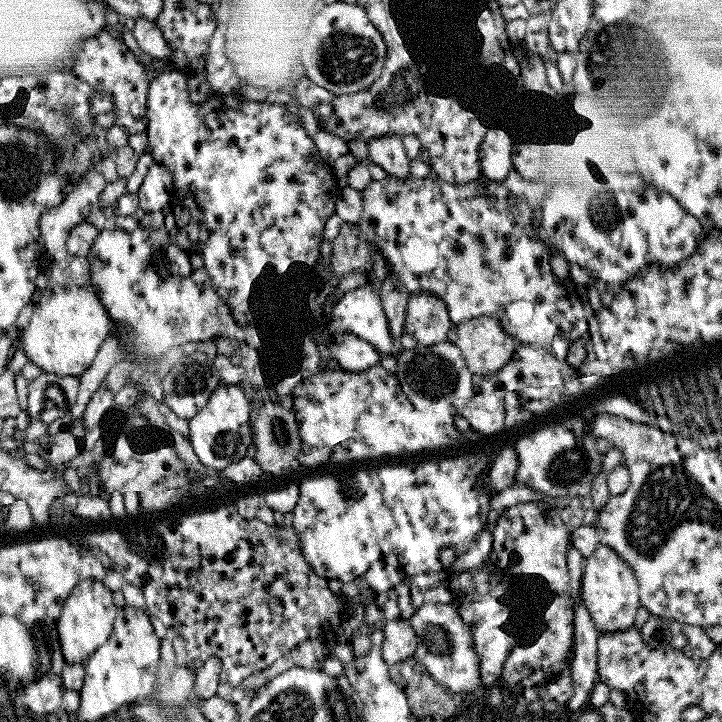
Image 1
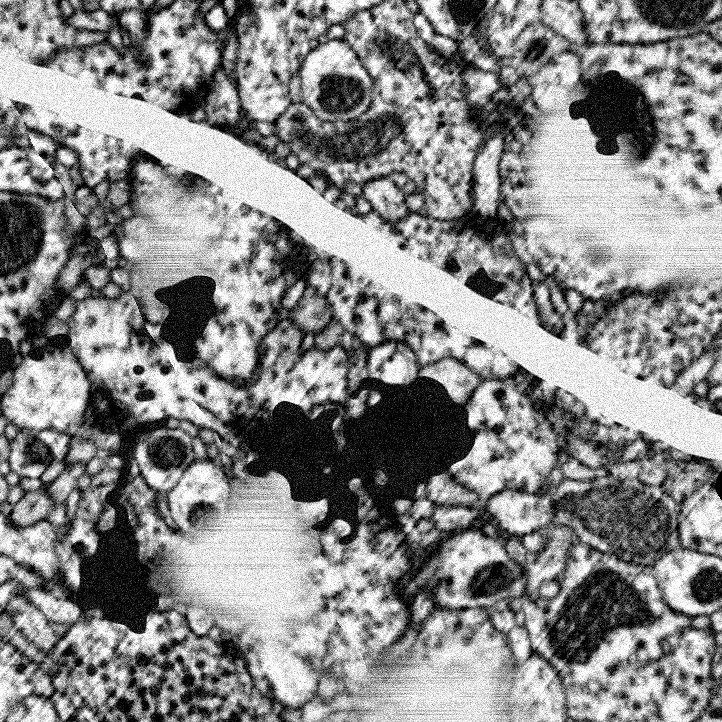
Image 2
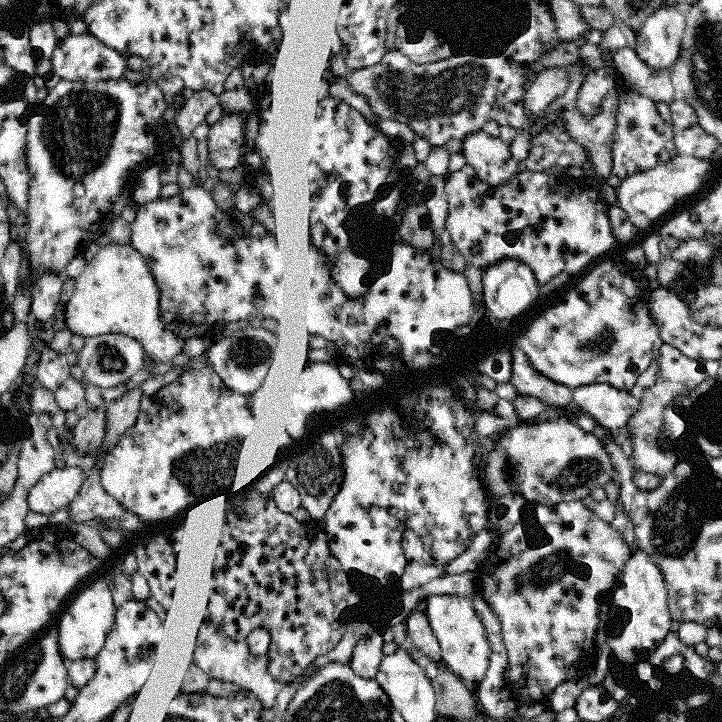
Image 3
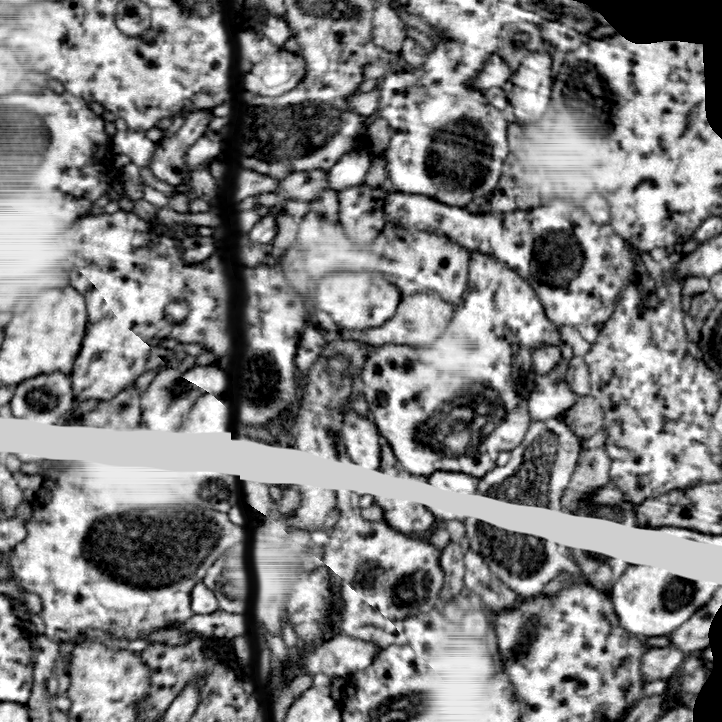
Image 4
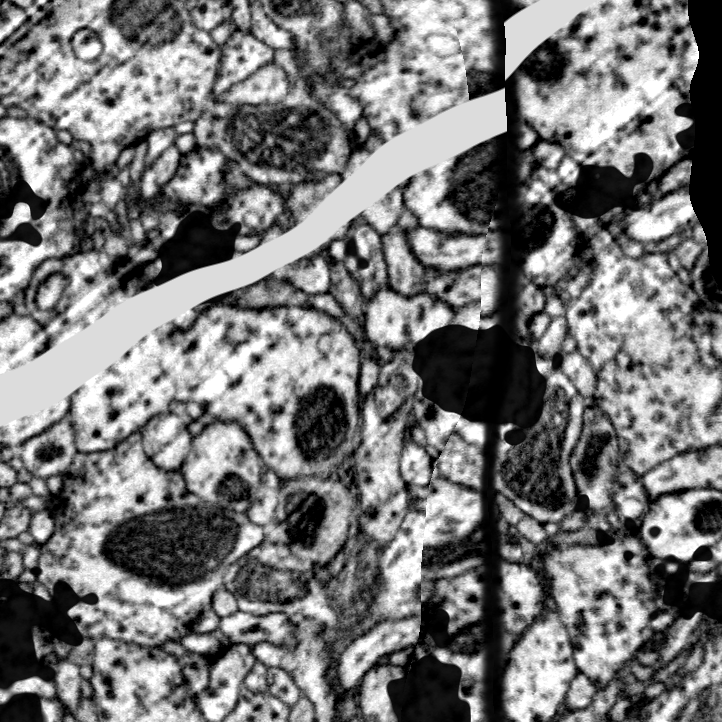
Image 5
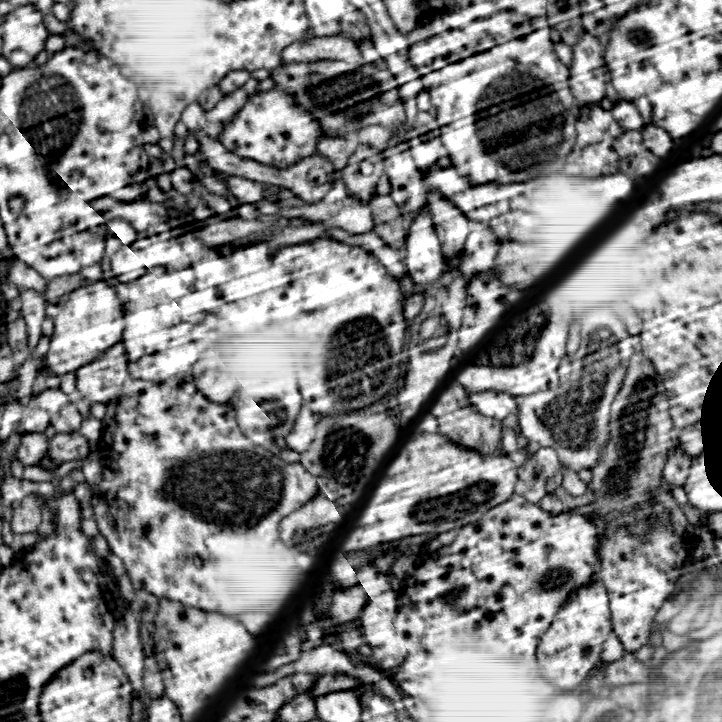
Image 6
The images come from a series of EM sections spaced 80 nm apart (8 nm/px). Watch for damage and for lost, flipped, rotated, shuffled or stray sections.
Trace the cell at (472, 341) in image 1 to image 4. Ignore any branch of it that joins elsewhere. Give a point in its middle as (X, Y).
(419, 321)

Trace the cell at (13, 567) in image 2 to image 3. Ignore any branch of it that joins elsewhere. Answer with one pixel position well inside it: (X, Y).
(58, 488)

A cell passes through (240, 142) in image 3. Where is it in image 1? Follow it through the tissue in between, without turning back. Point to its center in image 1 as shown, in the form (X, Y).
(156, 193)

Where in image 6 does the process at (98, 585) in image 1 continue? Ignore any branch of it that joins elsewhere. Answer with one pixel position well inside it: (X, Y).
(87, 710)

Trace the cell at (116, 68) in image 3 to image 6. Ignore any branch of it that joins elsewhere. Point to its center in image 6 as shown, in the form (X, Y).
(25, 36)

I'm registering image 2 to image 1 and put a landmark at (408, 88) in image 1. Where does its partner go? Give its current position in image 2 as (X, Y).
(398, 127)

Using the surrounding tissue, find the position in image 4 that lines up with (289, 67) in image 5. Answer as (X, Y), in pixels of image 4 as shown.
(299, 63)

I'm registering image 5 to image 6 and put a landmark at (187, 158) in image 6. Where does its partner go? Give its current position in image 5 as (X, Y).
(123, 210)

